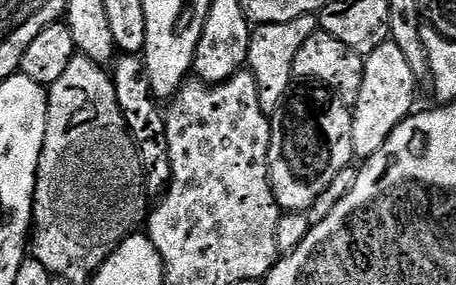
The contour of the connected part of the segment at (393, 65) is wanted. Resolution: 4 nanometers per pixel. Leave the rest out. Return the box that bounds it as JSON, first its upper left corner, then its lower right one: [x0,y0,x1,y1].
[351,40,418,159]

